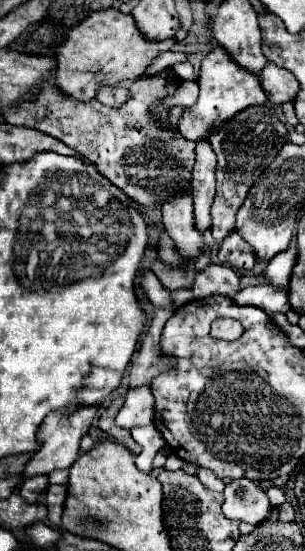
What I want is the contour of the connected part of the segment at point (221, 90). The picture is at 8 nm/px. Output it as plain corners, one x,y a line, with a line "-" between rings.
215,44
213,50
203,58
201,62
201,74
199,74
199,98
197,102
187,108
177,124
179,132
183,134
183,138
197,142
197,140
205,140
211,132
219,130
221,124
225,124
227,120
231,120
231,116
239,114
241,110
255,106
255,104
263,104
267,100
265,90
261,88
257,76
253,76
251,72
241,70
229,56
227,52

